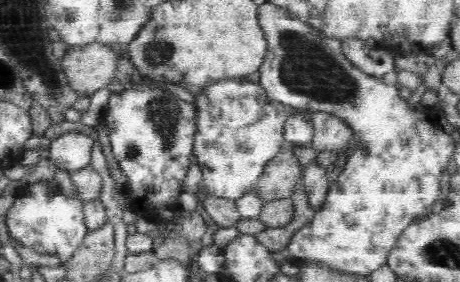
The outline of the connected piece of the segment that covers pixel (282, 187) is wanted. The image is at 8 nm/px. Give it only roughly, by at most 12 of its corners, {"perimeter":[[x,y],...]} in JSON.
{"perimeter":[[286,147],[267,162],[254,186],[266,201],[290,198],[299,178]]}

